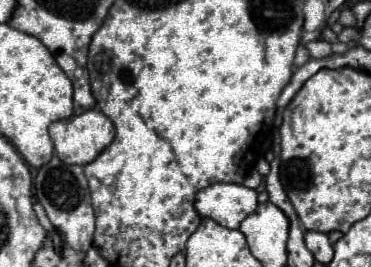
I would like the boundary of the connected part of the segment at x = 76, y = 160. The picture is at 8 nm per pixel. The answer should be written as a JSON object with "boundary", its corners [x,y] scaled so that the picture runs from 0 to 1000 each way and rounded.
{"boundary":[[[237,412],[243,427],[216,427],[216,434],[194,434],[178,449],[156,449],[135,464],[135,517],[146,532],[146,562],[151,584],[162,599],[173,599],[173,614],[210,614],[210,622],[232,622],[243,607],[253,607],[270,569],[280,569],[307,509],[313,509],[313,479],[307,464],[291,449],[291,434],[270,427],[270,412]]]}

